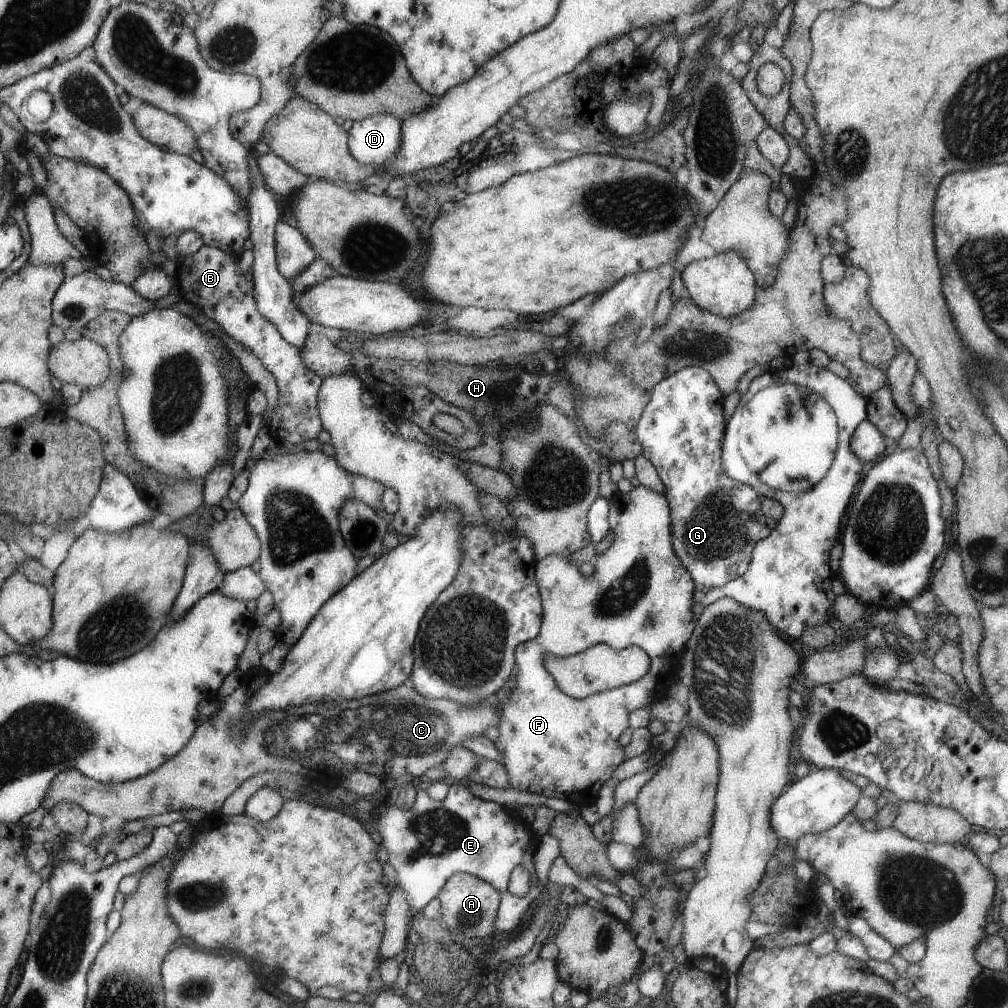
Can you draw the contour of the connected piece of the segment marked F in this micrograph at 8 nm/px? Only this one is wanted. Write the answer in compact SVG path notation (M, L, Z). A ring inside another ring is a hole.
M639 483L637 486L631 486L625 492L615 492L608 499L608 528L613 533L613 540L610 546L601 554L595 555L593 560L593 573L590 576L583 576L579 573L578 564L573 562L569 557L560 557L556 554L544 556L536 561L535 577L537 590L540 591L540 603L542 608L542 619L537 634L532 639L527 639L515 648L515 669L510 683L510 695L497 704L500 712L500 721L495 727L499 732L499 738L494 742L495 748L502 754L501 764L504 766L508 776L509 787L518 791L527 791L546 797L557 797L561 800L568 800L575 803L579 808L586 804L597 802L597 798L601 798L601 786L605 786L605 782L609 782L612 770L623 761L622 748L617 746L617 742L621 742L621 734L625 734L625 730L629 730L629 714L633 714L633 710L649 705L661 696L664 686L675 678L675 672L678 670L679 658L682 656L687 644L688 638L691 636L693 627L696 625L696 618L691 614L692 592L697 586L692 581L692 575L680 563L680 559L672 547L671 535L671 511L668 509L668 502L663 493L658 493L645 485ZM597 643L608 644L611 648L622 649L629 645L635 645L645 648L645 652L649 652L650 666L647 672L626 685L621 685L606 691L595 693L582 699L574 699L567 696L559 690L555 684L553 677L545 670L542 663L542 656L545 653L551 653L558 657L568 657L575 653L583 652L590 646Z

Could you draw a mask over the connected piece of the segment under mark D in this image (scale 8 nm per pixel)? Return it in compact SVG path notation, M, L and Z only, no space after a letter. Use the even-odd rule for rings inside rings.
M377 113L354 120L348 130L348 149L361 164L373 163L376 167L395 154L401 146L401 120L389 113Z

